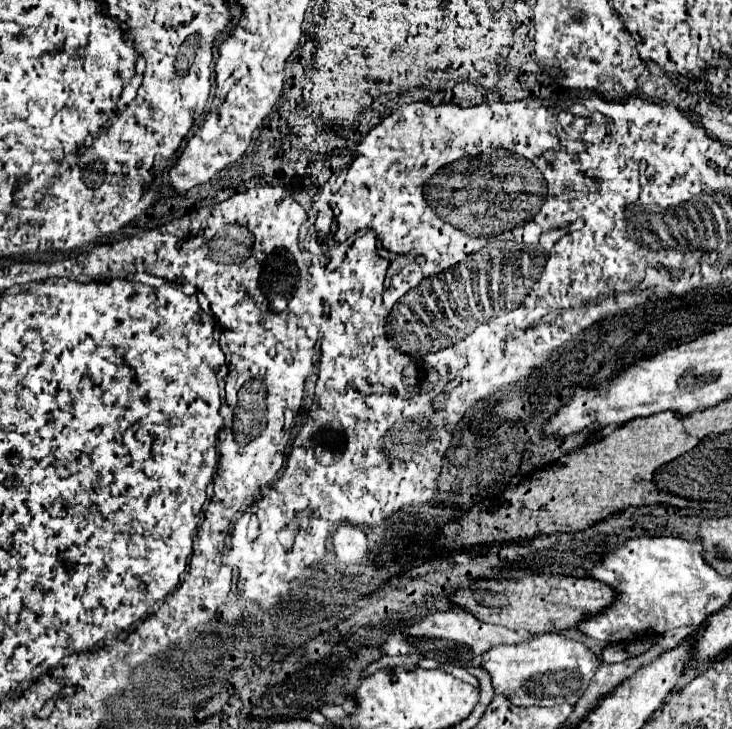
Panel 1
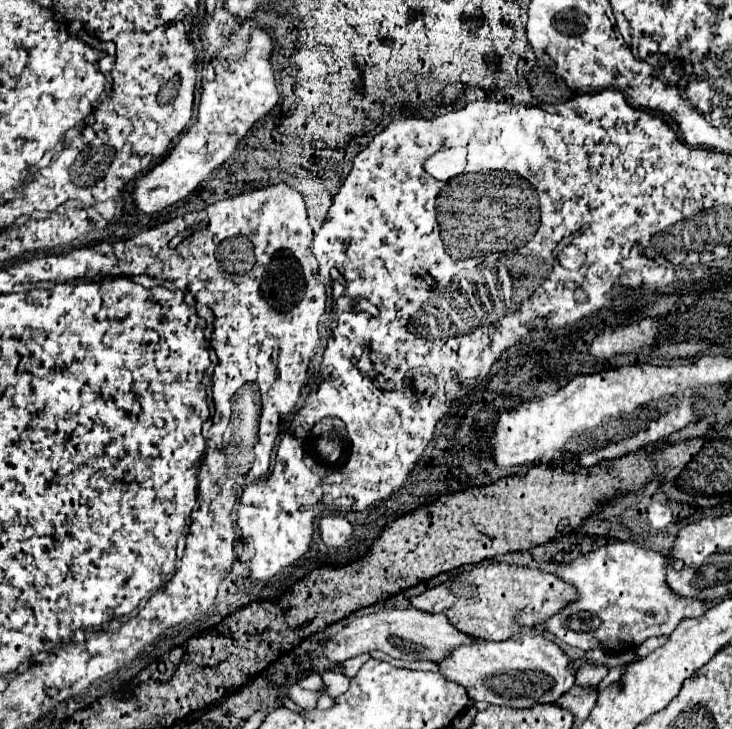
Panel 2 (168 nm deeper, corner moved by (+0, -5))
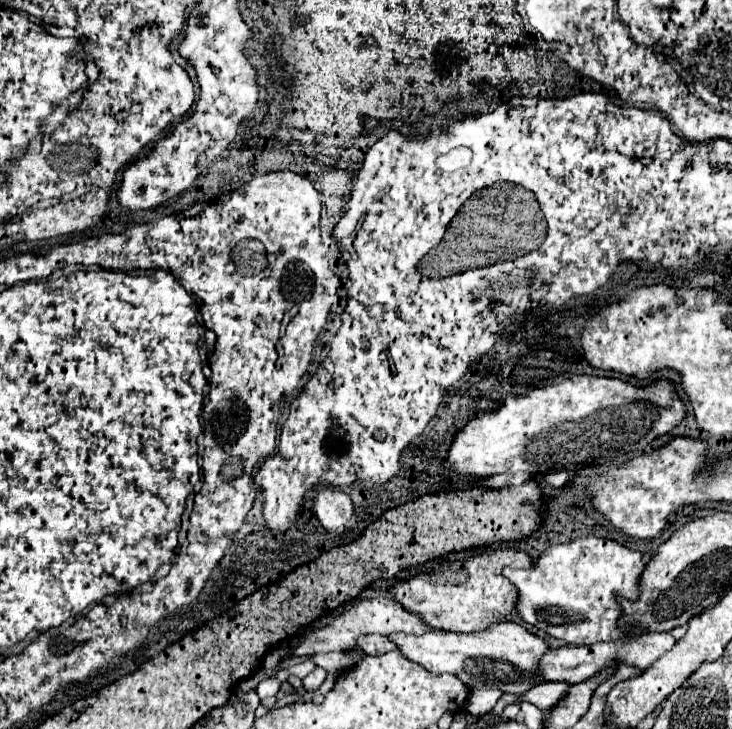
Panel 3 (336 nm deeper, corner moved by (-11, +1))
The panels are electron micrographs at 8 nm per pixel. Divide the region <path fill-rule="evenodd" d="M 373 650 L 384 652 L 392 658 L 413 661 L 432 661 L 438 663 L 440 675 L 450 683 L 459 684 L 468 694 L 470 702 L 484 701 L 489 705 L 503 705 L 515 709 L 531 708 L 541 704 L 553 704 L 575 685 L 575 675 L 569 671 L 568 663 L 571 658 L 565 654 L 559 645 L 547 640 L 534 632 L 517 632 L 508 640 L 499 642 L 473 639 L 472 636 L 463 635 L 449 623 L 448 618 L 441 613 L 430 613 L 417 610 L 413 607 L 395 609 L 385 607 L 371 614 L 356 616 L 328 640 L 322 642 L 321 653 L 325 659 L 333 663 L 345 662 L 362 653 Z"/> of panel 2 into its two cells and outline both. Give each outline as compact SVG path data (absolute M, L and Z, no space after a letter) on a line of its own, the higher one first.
M411 606L403 609L385 607L371 614L351 618L342 630L322 642L321 653L333 663L345 662L348 658L373 650L404 661L431 660L437 663L454 647L472 641L472 636L457 631L444 614L421 611Z
M520 631L508 637L508 640L499 642L473 639L468 644L454 647L437 663L440 675L450 683L456 683L463 687L470 702L484 701L489 705L532 709L533 706L555 703L575 686L575 675L568 668L570 659L553 641L531 631Z

